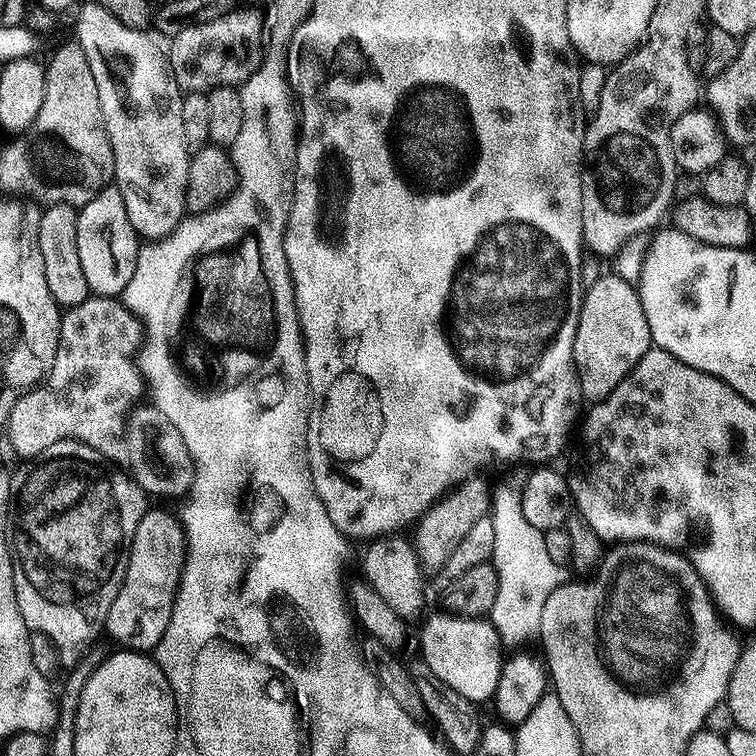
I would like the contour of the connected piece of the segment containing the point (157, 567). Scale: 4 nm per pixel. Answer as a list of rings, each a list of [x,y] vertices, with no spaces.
[[[160,508],[145,511],[138,530],[134,530],[122,586],[114,598],[114,606],[110,606],[110,614],[104,619],[107,635],[112,635],[121,649],[148,654],[158,646],[174,614],[187,557],[188,539],[183,523]]]

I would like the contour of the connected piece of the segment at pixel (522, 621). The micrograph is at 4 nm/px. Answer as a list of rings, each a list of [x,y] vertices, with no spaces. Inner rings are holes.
[[[518,474],[518,476],[506,477],[500,485],[495,485],[495,487],[492,488],[492,507],[490,509],[490,515],[494,522],[494,554],[492,555],[490,562],[495,566],[496,573],[498,574],[498,598],[494,598],[494,606],[490,613],[490,619],[493,626],[498,630],[501,645],[504,646],[508,646],[508,644],[520,644],[516,646],[524,646],[524,643],[526,643],[531,636],[533,639],[540,630],[542,609],[546,607],[546,598],[550,598],[550,594],[554,594],[554,590],[558,590],[564,584],[569,583],[570,580],[570,576],[568,576],[569,569],[563,564],[552,561],[552,559],[550,559],[550,554],[546,554],[546,538],[544,537],[544,533],[538,531],[534,526],[530,526],[530,522],[526,522],[526,514],[522,511],[522,494],[520,493],[520,489],[523,487],[524,476]]]

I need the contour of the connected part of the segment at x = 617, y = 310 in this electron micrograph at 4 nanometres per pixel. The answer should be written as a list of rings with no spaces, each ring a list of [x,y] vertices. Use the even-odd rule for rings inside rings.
[[[615,274],[600,276],[592,285],[587,285],[580,302],[580,317],[578,318],[578,330],[574,336],[574,366],[576,367],[576,377],[580,383],[580,394],[585,401],[595,402],[605,400],[638,366],[640,359],[647,354],[648,349],[653,347],[652,335],[650,334],[650,322],[646,322],[646,310],[642,310],[640,294],[635,283],[624,281]]]

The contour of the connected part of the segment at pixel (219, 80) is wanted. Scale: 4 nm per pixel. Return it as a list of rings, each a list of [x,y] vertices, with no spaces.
[[[233,10],[227,12],[222,18],[214,18],[214,22],[187,25],[171,37],[172,45],[166,48],[168,71],[185,93],[209,93],[214,88],[231,88],[239,86],[250,78],[260,66],[262,59],[262,37],[264,36],[264,22],[259,11]]]

